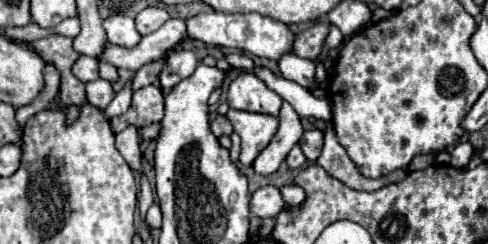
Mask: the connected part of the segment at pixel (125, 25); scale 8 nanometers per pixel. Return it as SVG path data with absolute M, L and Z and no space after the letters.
M111 16L103 20L103 28L107 32L107 40L123 48L135 48L141 40L141 34L135 28L135 20L129 16Z

